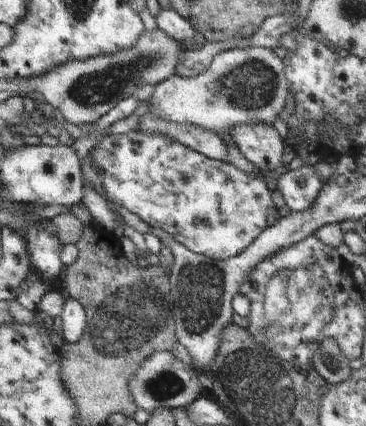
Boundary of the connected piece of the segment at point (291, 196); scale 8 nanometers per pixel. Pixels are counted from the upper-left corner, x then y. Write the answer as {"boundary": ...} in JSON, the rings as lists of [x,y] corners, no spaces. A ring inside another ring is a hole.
{"boundary":[[[307,164],[296,170],[285,171],[277,179],[277,190],[291,212],[308,209],[321,187],[322,181],[315,172],[314,165]]]}

